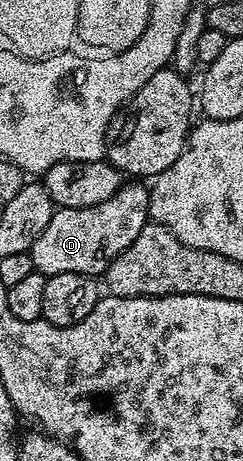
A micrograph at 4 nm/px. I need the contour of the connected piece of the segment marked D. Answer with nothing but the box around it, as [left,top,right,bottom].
[32,183,150,278]

